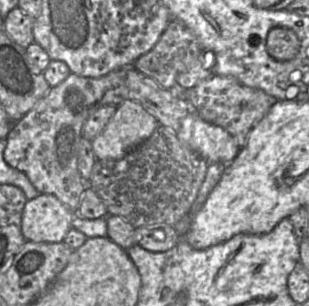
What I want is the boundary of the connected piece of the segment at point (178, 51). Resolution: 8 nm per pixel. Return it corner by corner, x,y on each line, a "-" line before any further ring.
171,18
157,43
151,50
136,59
132,67
154,79
163,88
175,90
180,94
211,77
214,64
213,52
204,51
193,32
182,21

